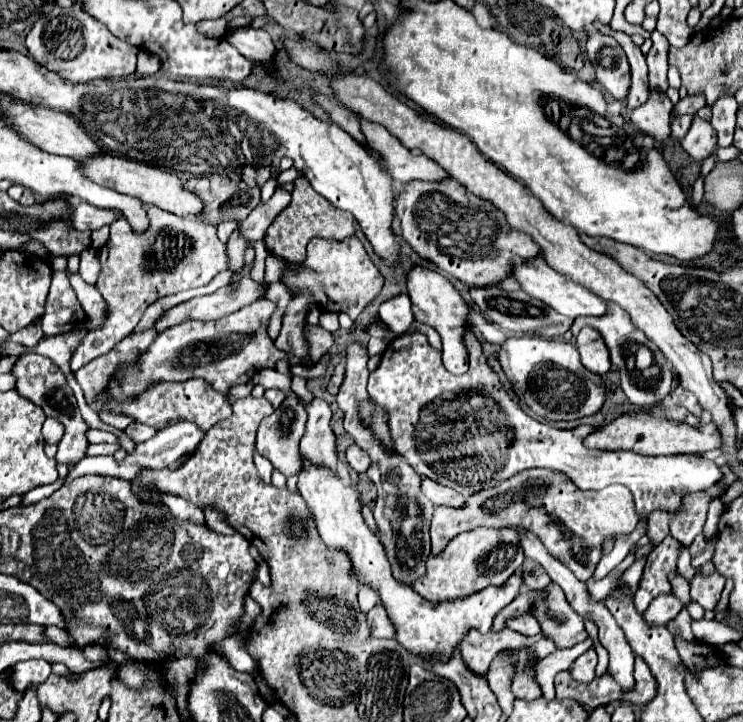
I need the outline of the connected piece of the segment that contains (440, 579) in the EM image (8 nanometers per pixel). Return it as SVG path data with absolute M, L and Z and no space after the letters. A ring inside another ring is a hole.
M476 528L464 534L458 534L448 546L446 550L442 550L442 554L438 556L430 556L428 560L428 574L424 576L424 580L414 582L414 590L420 592L420 596L424 596L426 600L432 602L442 602L448 598L460 598L460 596L468 596L474 594L476 590L482 590L486 586L500 586L504 584L516 568L520 568L524 562L524 550L520 548L520 532L514 528ZM492 552L498 552L502 558L498 562L498 554L496 554L496 564L490 560Z

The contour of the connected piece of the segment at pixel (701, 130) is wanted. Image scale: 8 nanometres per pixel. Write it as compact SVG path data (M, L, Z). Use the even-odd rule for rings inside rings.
M694 116L694 122L686 134L686 138L682 140L682 148L696 160L696 162L704 162L708 156L716 154L718 150L718 140L716 140L716 132L710 126L710 122L700 120L698 116Z

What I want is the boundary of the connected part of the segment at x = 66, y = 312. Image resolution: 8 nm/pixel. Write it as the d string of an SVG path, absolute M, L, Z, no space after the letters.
M54 272L46 312L40 320L42 332L44 336L64 334L68 330L74 330L78 326L78 320L84 320L84 310L76 298L76 292L68 282L66 272Z

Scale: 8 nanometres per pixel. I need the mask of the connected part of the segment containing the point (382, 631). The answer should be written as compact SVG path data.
M378 604L368 612L368 626L370 626L374 638L394 638L392 624L388 622L388 616L384 614L384 608L378 606Z

